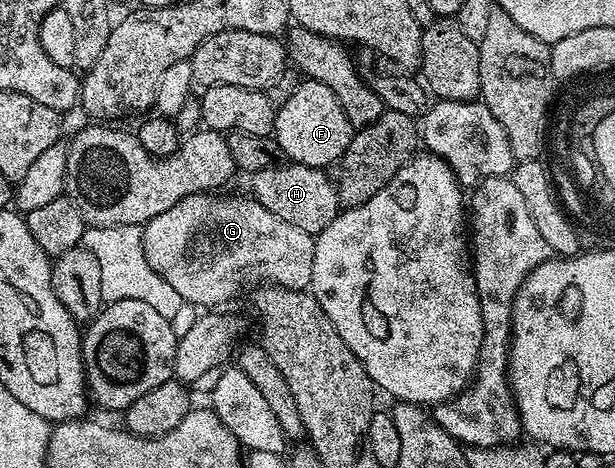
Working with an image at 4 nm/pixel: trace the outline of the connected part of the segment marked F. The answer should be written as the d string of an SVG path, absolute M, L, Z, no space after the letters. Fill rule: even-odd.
M305 79L298 84L295 95L277 106L271 136L292 164L325 169L336 166L343 151L347 151L354 132L355 126L347 119L339 99L335 99L335 91L323 87L323 83Z

